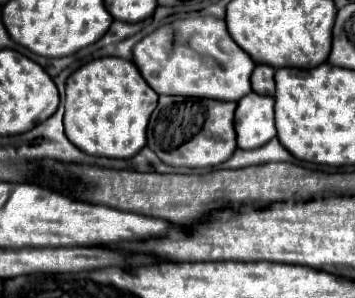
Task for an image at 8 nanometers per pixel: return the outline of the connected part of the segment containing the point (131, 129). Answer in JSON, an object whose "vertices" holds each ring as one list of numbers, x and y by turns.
{"vertices":[[119,57,95,59,67,79,65,133,87,155,129,159,145,147,147,123,155,107,157,93,145,83,135,63]]}

